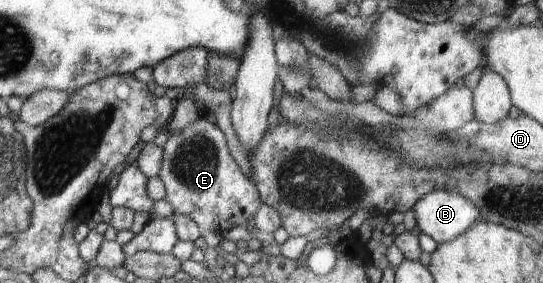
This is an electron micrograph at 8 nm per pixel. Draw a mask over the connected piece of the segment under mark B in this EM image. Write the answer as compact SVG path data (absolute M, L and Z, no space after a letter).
M446 189L428 193L411 209L421 233L438 244L454 241L474 227L476 221L482 221L482 213L474 201Z

